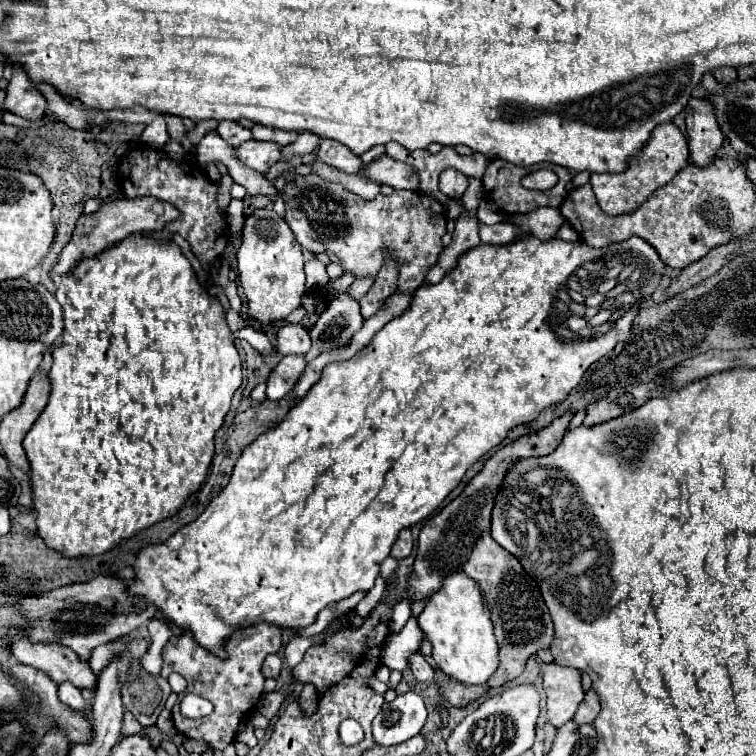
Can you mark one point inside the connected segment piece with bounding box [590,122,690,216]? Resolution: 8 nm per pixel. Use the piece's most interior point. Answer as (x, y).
(666, 153)

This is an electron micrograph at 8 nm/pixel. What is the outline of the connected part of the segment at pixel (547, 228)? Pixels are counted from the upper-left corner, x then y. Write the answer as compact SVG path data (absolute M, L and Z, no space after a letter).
M536 208L526 214L512 214L512 222L520 226L524 234L534 234L538 240L550 240L558 228L566 224L558 208Z

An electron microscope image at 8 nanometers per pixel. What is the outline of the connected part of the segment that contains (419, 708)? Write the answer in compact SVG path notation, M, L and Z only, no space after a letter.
M406 692L406 694L398 696L394 702L382 706L382 710L378 712L378 716L372 722L372 738L378 746L402 744L402 742L414 738L416 734L420 734L420 730L426 722L426 716L428 716L428 712L426 712L422 696L416 694L416 692Z

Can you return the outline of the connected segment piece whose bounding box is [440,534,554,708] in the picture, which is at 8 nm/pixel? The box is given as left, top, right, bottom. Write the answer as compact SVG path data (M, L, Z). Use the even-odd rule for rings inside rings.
M490 534L480 536L480 542L476 542L476 548L472 548L470 558L464 562L462 570L480 584L484 598L488 602L490 618L492 618L494 634L496 634L496 642L498 642L500 666L492 674L492 680L488 680L488 684L482 684L482 686L466 686L466 684L458 684L454 680L442 682L440 696L446 698L446 704L454 706L454 708L466 708L468 704L472 704L474 700L484 696L490 688L502 686L502 684L518 678L524 670L524 662L538 650L548 648L552 642L552 634L554 634L552 620L550 620L548 608L540 596L538 584L524 574L520 562L510 552L506 552Z

